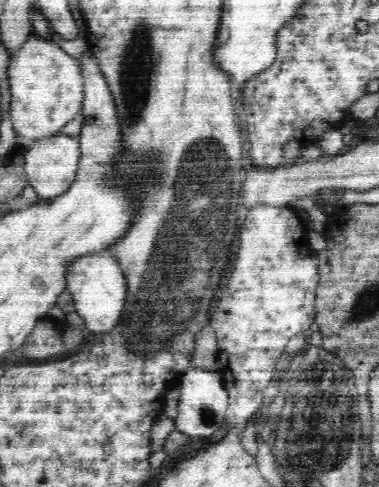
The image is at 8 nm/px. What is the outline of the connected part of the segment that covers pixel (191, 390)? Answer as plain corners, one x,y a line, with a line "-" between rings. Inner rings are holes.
190,367
187,372
181,375
175,384
180,395
177,404
177,417
174,419
176,430
194,437
211,437
219,429
226,427
225,415
228,408
228,393
223,386
223,381
217,372
205,371
199,368

